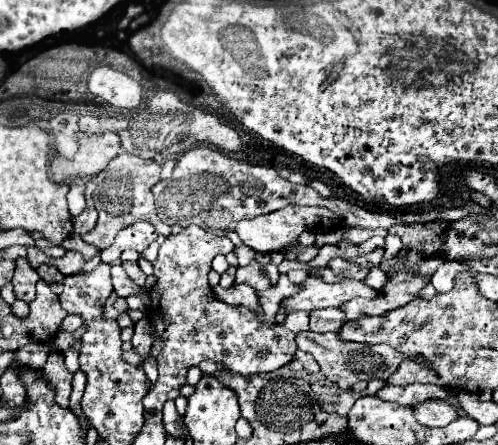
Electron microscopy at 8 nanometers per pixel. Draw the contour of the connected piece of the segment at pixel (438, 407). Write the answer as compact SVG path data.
M430 399L418 407L414 407L416 419L426 427L444 427L452 423L458 415L458 411L452 407L452 403L444 399Z

